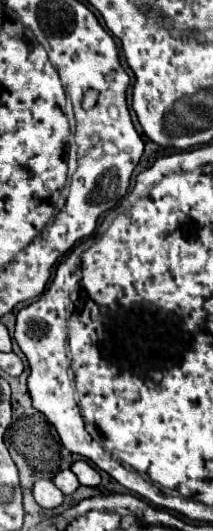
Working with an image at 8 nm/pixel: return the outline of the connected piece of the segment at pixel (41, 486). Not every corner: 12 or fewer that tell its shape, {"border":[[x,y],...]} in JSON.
{"border":[[38,479],[32,487],[36,503],[54,509],[64,495],[50,479]]}

